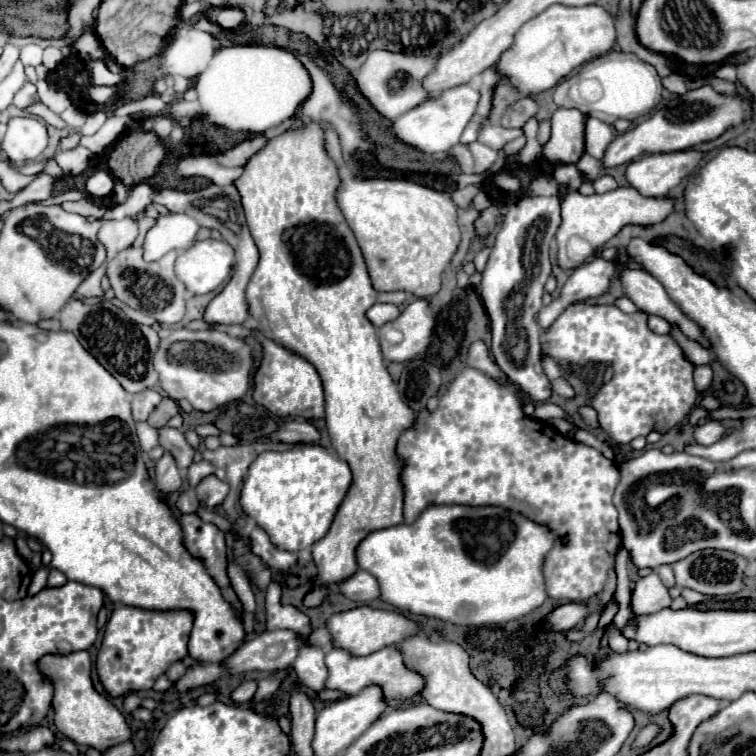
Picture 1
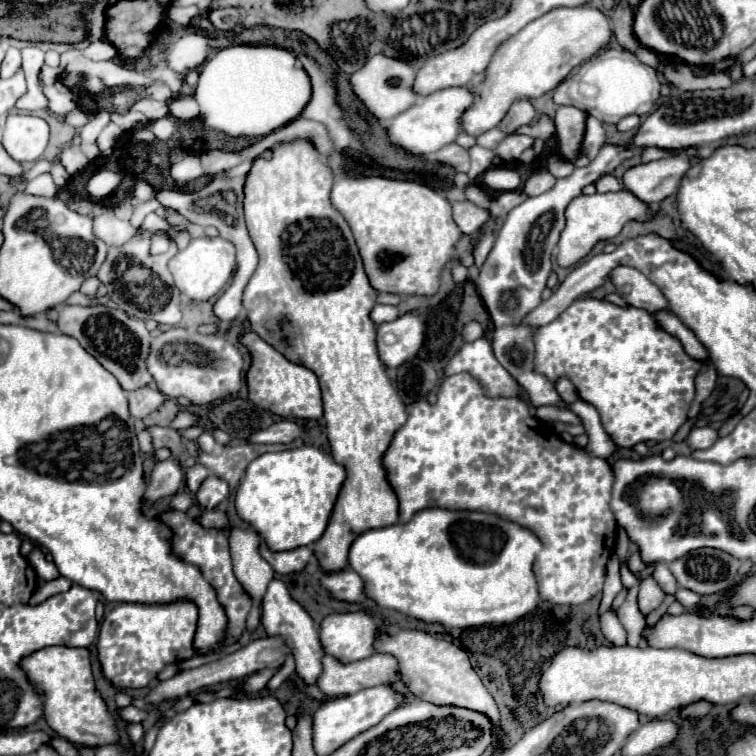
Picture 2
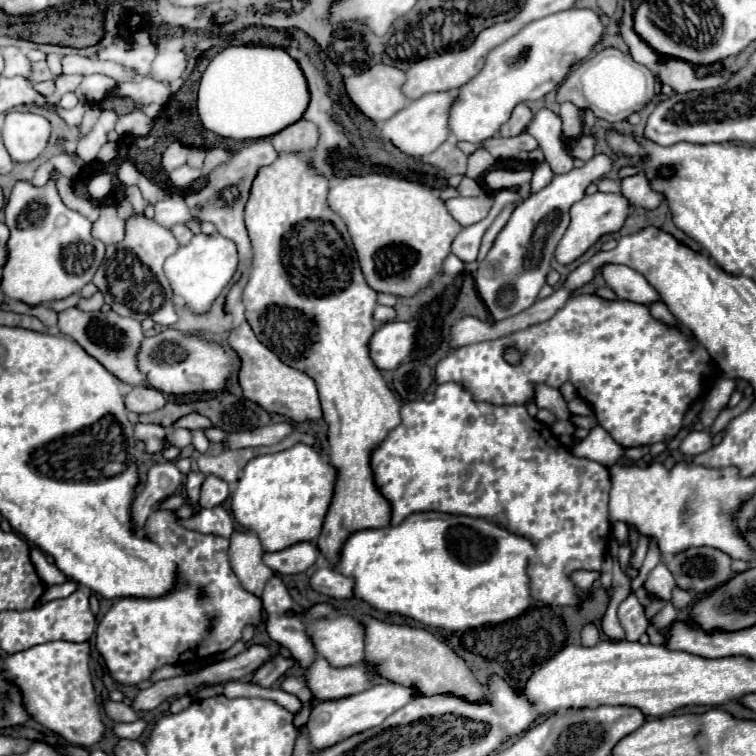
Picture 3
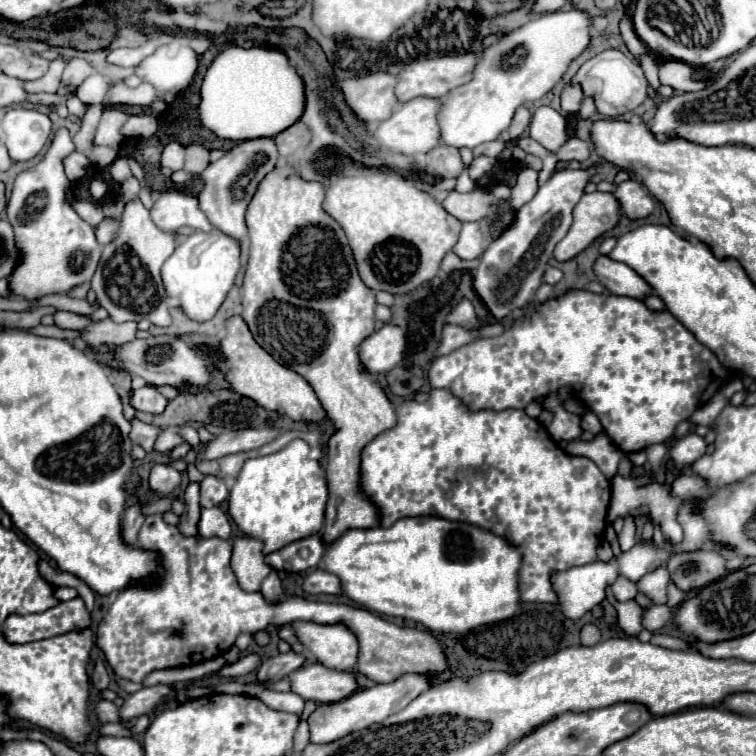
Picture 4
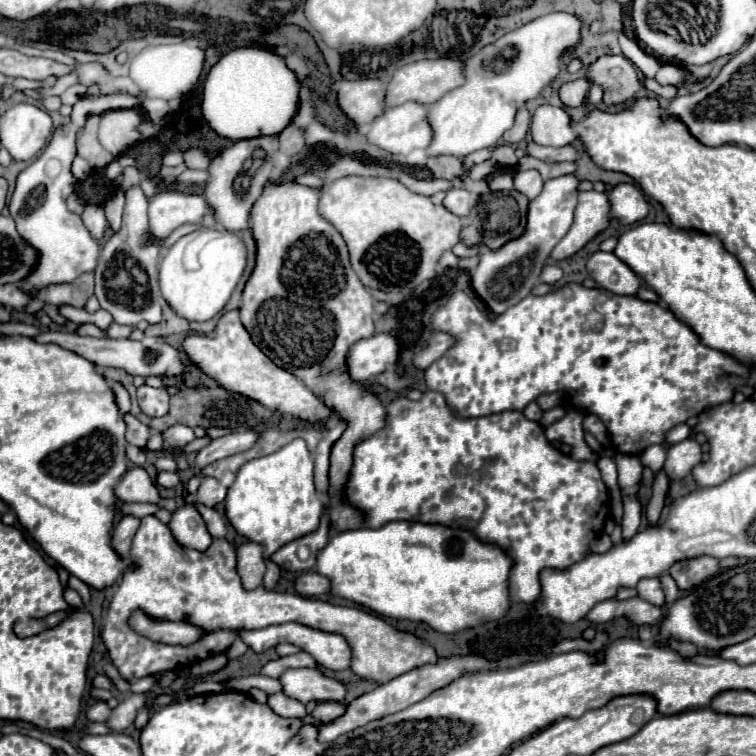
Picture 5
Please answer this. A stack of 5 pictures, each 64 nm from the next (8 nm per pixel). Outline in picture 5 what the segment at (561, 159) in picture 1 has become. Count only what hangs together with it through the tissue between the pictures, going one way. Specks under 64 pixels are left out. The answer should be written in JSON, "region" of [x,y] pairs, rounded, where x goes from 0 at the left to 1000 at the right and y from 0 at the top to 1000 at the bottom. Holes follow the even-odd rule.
{"region":[[[767,103],[767,106],[759,106],[759,108],[751,108],[743,114],[741,119],[741,130],[749,140],[765,140],[772,130],[772,124],[778,122],[780,111],[775,103]]]}

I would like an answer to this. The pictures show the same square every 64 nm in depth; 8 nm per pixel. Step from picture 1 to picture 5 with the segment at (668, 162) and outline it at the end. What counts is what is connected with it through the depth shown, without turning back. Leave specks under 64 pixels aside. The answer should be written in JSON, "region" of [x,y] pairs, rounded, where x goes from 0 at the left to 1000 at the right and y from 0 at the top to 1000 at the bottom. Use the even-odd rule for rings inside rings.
{"region":[[[817,243],[804,257],[807,262],[807,283],[820,296],[839,296],[847,294],[857,283],[857,270],[847,249],[839,243]]]}

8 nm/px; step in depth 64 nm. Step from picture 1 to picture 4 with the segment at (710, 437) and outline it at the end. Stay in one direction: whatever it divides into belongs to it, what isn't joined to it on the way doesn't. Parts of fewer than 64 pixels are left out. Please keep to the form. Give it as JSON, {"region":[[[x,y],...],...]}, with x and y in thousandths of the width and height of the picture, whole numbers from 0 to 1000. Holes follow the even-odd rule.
{"region":[[[913,571],[913,574],[907,574],[905,579],[899,579],[889,587],[886,608],[897,622],[905,622],[905,619],[915,616],[926,603],[931,603],[931,598],[934,598],[931,579]]]}

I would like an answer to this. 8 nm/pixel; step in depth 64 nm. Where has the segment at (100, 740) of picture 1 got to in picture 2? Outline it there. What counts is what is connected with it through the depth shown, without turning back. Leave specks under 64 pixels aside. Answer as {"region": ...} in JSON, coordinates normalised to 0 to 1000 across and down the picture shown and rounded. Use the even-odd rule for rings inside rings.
{"region":[[[63,854],[26,873],[26,884],[56,921],[56,947],[61,958],[95,984],[130,989],[156,979],[153,955],[146,947],[138,926],[124,913],[124,897],[114,857]]]}

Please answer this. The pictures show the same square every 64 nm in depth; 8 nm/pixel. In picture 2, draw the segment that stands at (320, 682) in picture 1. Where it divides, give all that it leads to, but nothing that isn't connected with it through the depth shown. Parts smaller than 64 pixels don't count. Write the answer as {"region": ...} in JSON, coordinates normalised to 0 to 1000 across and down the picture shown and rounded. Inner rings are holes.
{"region":[[[362,765],[357,772],[354,772],[354,780],[349,786],[349,794],[347,794],[347,825],[352,831],[352,839],[354,841],[376,841],[376,849],[386,857],[386,868],[392,873],[392,889],[394,894],[405,902],[405,905],[415,905],[426,889],[426,868],[429,868],[429,860],[423,854],[423,847],[421,847],[421,833],[413,823],[413,817],[407,815],[407,810],[392,796],[386,794],[378,772],[368,765]]]}

